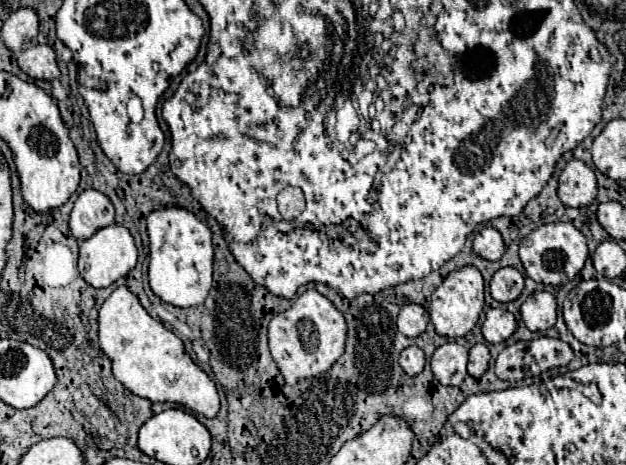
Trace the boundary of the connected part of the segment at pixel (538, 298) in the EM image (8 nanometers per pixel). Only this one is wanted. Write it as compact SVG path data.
M535 291L521 305L521 319L531 331L547 331L555 325L557 303L551 291Z

